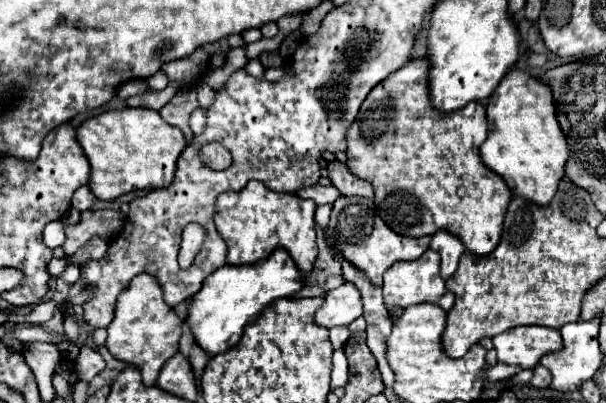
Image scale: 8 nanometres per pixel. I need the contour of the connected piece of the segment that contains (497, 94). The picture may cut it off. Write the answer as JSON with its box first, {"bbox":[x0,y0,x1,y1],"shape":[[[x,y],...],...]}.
{"bbox":[480,70,568,206],"shape":[[[510,70],[486,104],[488,138],[480,146],[480,158],[496,172],[514,196],[546,206],[564,178],[568,144],[558,128],[550,88],[524,70]]]}

